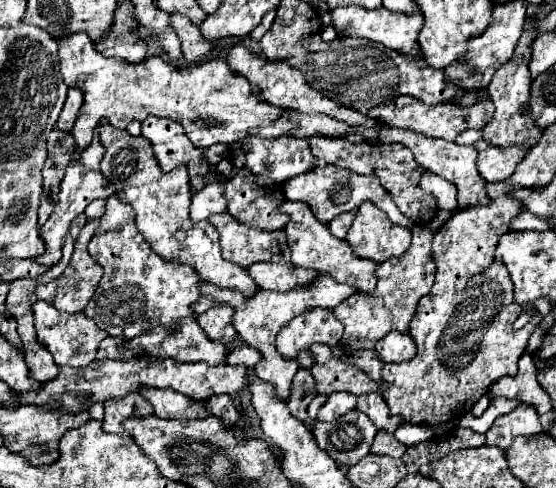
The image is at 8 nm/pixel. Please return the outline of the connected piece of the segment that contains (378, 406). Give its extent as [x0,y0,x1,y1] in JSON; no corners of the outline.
[356,392,404,434]

